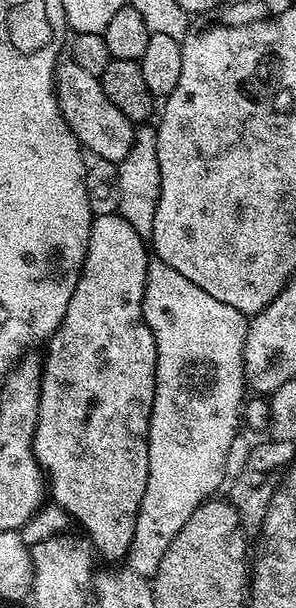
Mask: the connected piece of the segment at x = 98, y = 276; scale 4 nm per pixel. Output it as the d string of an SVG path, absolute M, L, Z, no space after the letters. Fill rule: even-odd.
M98 212L94 216L87 255L79 275L79 283L75 287L75 295L71 295L71 303L67 303L67 315L61 320L60 327L47 342L49 350L43 353L41 403L37 416L37 430L33 436L33 454L45 470L52 504L64 509L76 524L78 521L85 528L90 543L109 560L106 561L109 563L121 563L126 560L132 540L135 539L137 516L140 513L140 504L143 503L143 495L147 491L149 474L149 416L153 410L157 382L157 344L145 318L145 285L149 281L151 264L151 249L148 244L145 246L145 241L142 233L135 231L135 227L131 227L131 223L127 223L127 219L122 217L120 212Z

